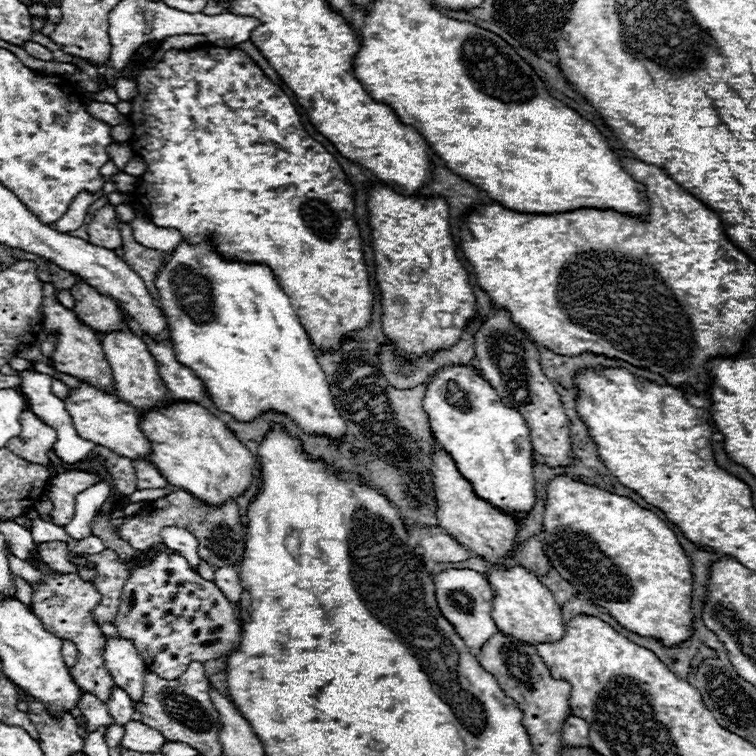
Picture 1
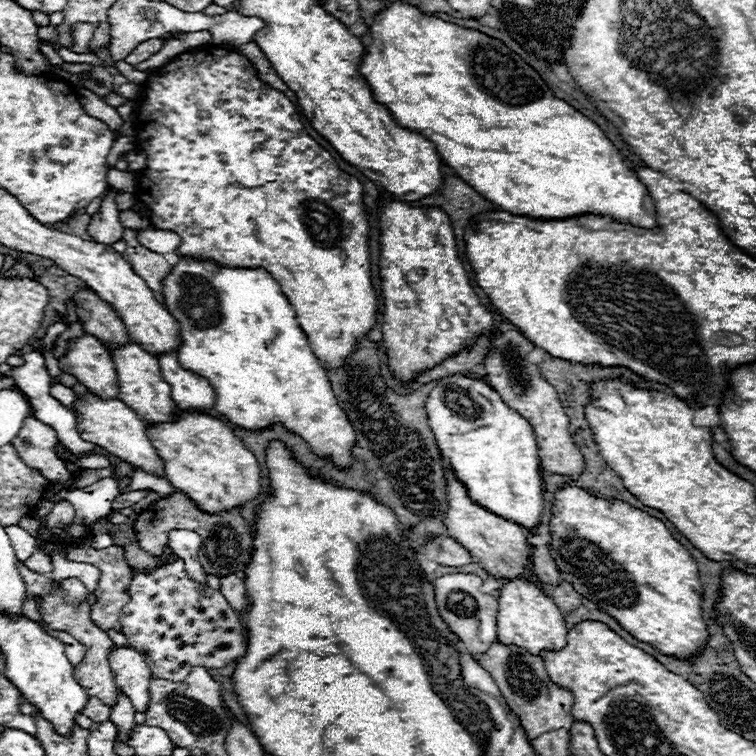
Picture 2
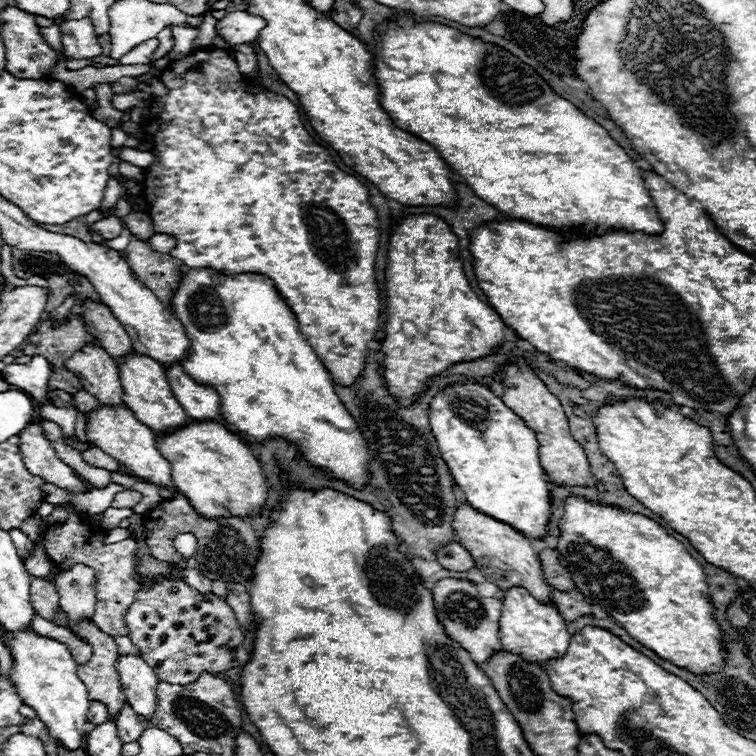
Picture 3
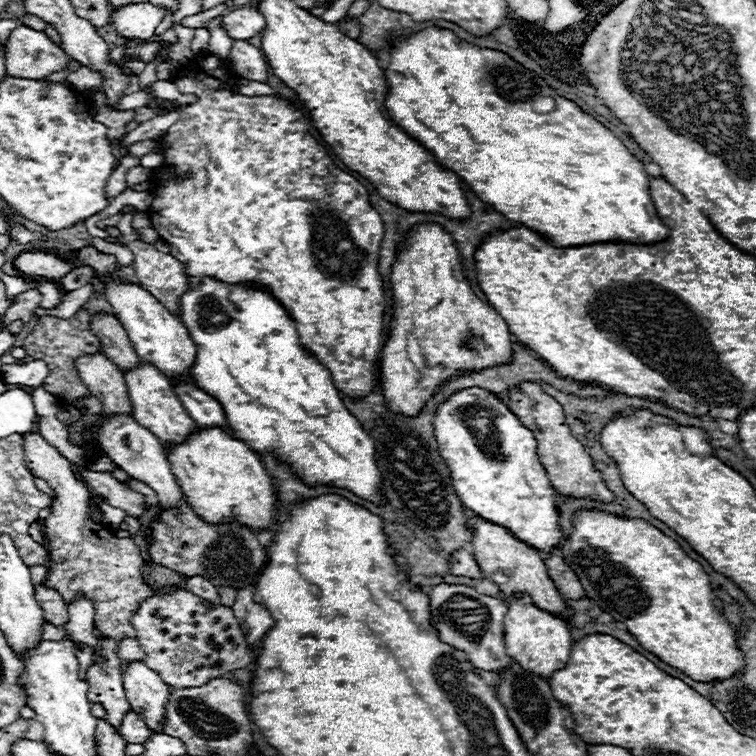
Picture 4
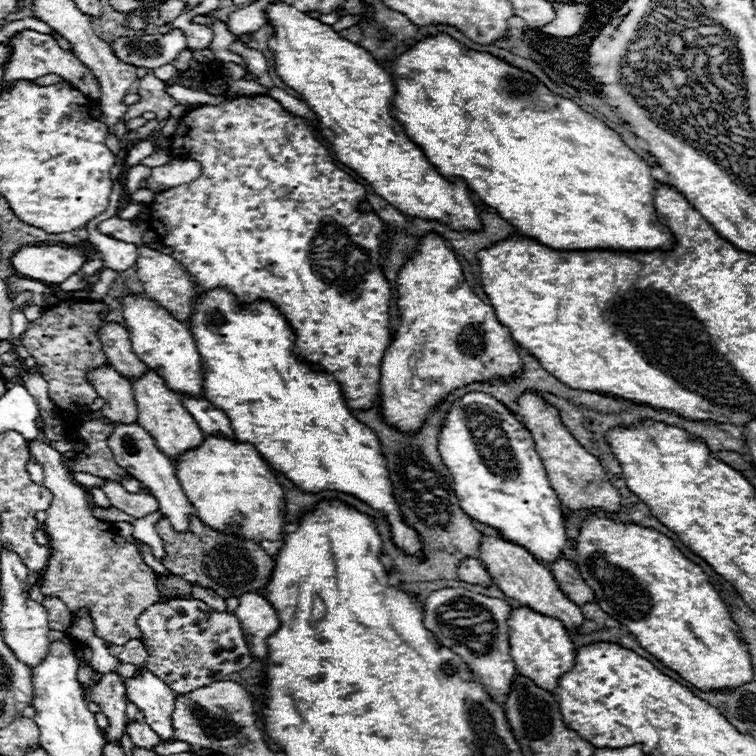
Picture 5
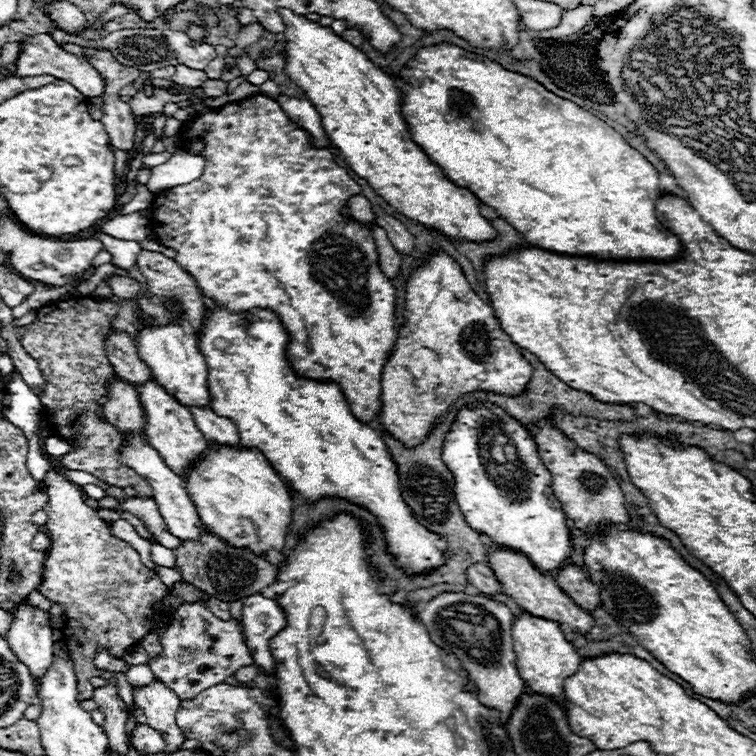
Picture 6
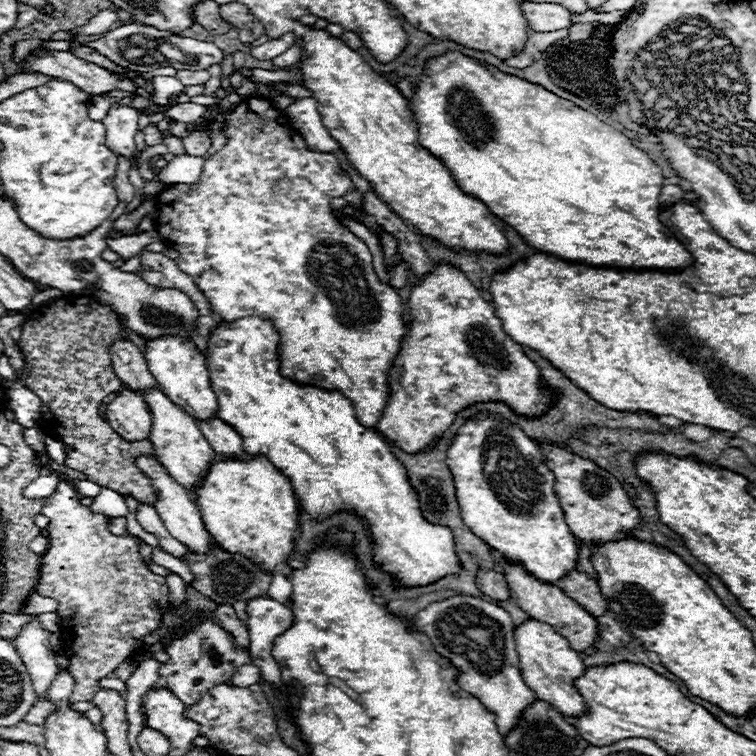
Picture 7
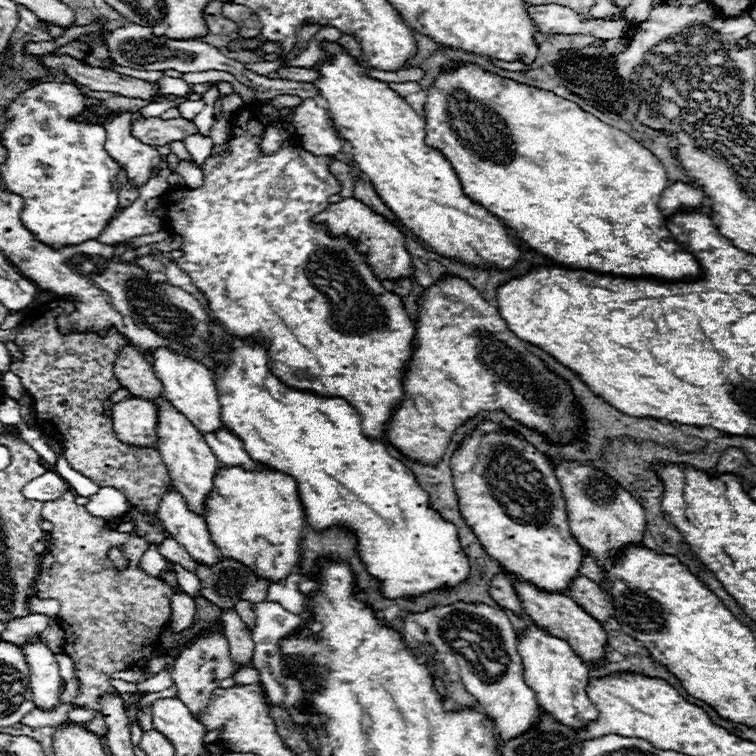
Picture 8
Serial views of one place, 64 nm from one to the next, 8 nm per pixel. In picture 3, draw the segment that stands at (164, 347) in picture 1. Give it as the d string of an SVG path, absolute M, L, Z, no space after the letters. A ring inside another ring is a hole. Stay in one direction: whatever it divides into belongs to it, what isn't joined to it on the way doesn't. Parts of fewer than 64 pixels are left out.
M180 364L166 368L166 380L168 380L176 400L180 402L180 406L184 408L184 412L190 418L206 422L206 420L218 420L222 416L220 414L220 398L218 398L216 390L194 382L182 370Z

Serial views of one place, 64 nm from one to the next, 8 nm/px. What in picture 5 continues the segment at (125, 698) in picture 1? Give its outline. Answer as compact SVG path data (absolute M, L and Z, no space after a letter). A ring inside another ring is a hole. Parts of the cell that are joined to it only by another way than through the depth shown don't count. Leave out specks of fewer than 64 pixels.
M132 722L132 724L128 724L126 726L126 734L136 744L136 748L146 748L146 750L152 750L162 740L162 738L158 738L158 734L146 722Z

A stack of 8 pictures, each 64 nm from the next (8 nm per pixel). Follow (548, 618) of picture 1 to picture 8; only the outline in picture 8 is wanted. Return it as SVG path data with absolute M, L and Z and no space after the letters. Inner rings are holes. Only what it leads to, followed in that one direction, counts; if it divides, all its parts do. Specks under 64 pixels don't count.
M532 626L528 632L518 634L518 638L518 654L522 656L524 664L524 680L526 684L530 684L530 688L534 688L540 708L554 712L554 718L560 724L566 724L574 730L584 730L586 724L598 720L598 710L586 694L590 680L588 668L582 658L576 656L574 650L566 644L566 640L554 638L538 626Z

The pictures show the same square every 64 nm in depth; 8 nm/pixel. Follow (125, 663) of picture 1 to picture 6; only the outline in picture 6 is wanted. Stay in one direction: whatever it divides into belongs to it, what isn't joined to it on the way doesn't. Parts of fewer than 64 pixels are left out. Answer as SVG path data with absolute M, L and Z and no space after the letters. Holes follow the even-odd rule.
M154 682L142 690L134 690L134 702L146 716L146 724L156 728L168 742L168 752L180 752L186 734L176 724L180 698L162 682Z

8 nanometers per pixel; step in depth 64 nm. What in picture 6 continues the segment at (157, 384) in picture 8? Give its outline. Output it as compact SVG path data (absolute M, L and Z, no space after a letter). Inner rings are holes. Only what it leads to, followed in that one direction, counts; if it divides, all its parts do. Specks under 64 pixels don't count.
M114 330L106 340L106 356L120 380L132 386L146 384L146 380L152 380L150 368L138 356L134 340L128 334Z

